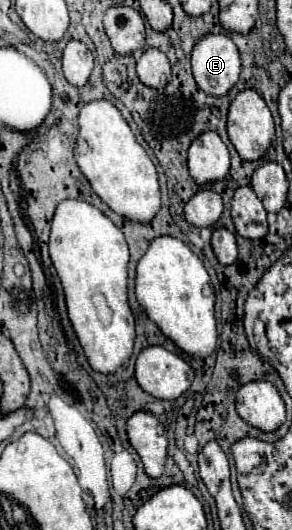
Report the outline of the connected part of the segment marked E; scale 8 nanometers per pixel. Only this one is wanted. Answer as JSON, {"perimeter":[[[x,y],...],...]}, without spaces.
{"perimeter":[[[205,34],[193,46],[193,76],[199,88],[211,96],[223,96],[239,80],[241,58],[229,34]]]}

